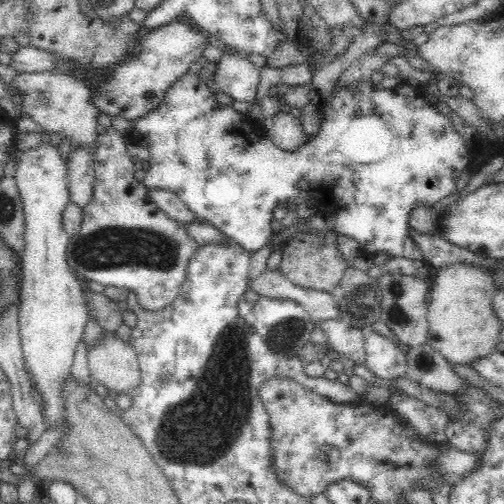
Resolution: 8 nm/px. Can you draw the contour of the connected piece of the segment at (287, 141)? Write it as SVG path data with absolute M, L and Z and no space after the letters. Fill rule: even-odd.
M286 109L278 114L267 116L264 127L268 139L286 152L299 149L307 141L302 123Z

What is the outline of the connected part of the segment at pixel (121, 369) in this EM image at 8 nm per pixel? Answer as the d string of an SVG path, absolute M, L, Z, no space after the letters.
M106 333L100 342L96 342L94 348L87 351L90 378L108 388L112 394L128 393L140 384L141 370L137 355L129 342L118 340L115 333Z

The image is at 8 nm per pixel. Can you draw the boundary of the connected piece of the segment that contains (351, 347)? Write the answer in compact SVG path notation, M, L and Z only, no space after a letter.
M327 319L322 322L316 322L317 325L322 327L328 343L341 356L353 360L355 364L365 364L365 332L351 328L350 325L346 325L339 319Z

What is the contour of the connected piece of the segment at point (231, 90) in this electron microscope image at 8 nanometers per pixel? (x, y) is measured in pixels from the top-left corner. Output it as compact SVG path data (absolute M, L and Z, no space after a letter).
M224 53L216 63L215 80L218 91L250 103L257 94L259 70L239 53Z

